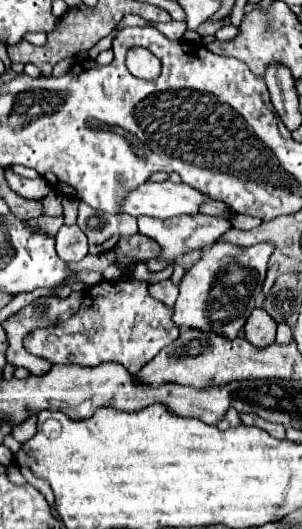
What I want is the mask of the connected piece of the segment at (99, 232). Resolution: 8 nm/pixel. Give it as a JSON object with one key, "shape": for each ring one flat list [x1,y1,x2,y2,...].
{"shape":[[80,202,78,226,88,236,90,254,102,254,114,248,118,238,114,236,132,236,138,232,136,218,128,214,108,214,90,208,86,202]]}

